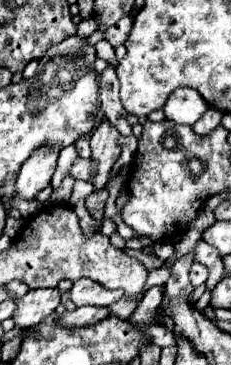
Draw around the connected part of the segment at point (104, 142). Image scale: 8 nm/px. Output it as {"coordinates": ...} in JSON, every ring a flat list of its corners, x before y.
{"coordinates":[[100,121,100,125,96,127,96,131,90,137,90,147,92,147,92,161,96,163,96,175,92,179,88,179,88,183,94,185,94,191,102,189,108,183,110,171,116,163,116,159,120,157,120,147,116,143,116,139,120,137,120,133,116,131,116,127,112,127,106,121]]}

